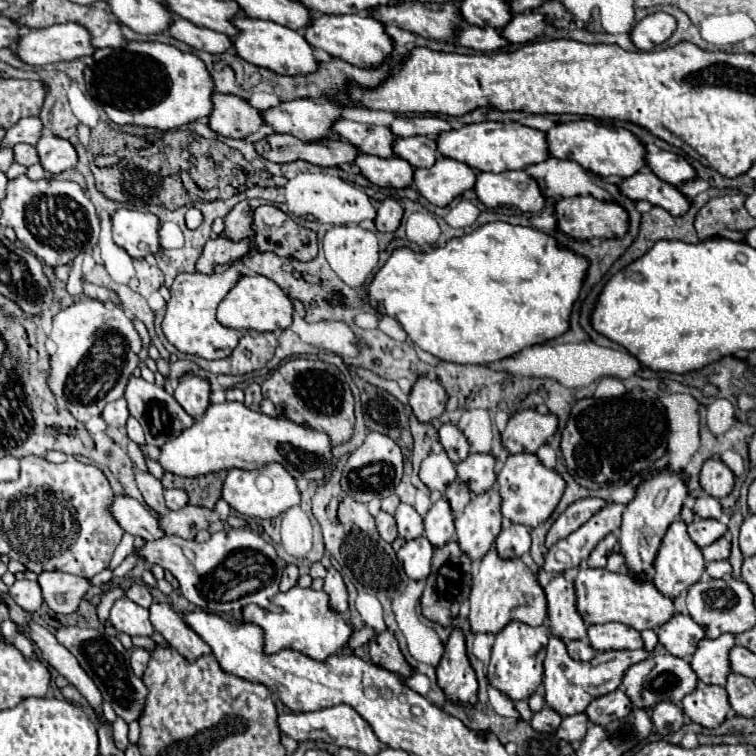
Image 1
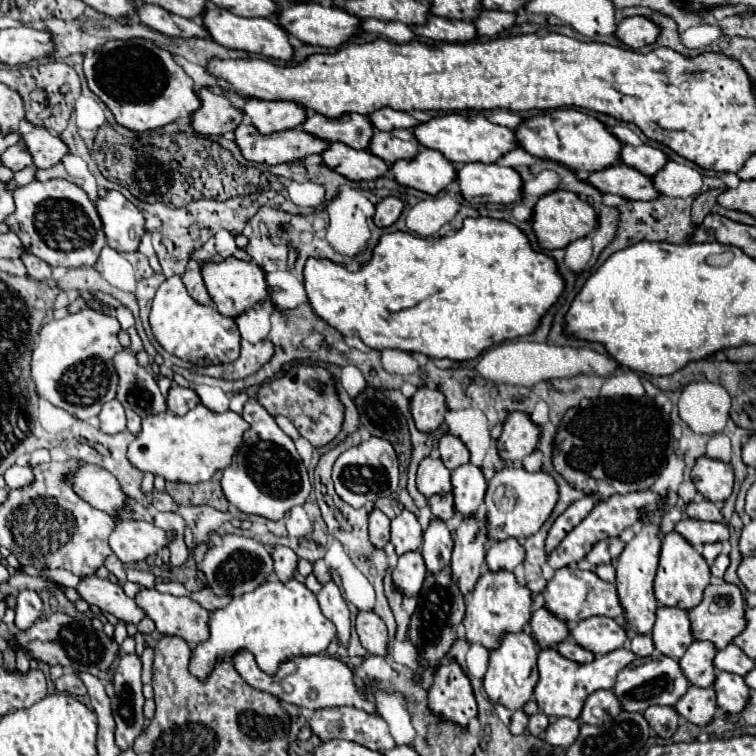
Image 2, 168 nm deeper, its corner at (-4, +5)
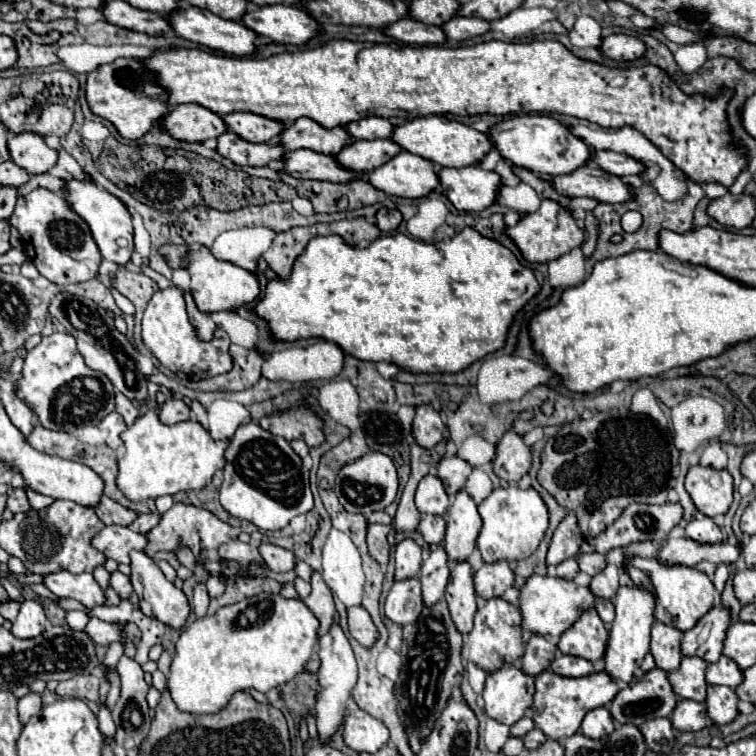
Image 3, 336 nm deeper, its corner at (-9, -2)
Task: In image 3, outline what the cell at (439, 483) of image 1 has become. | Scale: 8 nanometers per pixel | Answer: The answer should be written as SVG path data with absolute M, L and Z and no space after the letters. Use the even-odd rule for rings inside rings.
M427 474L415 492L415 506L421 514L435 514L435 516L445 516L447 508L449 508L449 496L441 484L441 480L437 480L437 476Z

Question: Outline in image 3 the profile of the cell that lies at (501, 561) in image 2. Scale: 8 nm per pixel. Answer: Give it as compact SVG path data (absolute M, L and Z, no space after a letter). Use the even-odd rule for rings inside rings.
M499 560L497 564L483 564L473 578L475 594L481 600L499 598L507 588L511 588L515 582L513 568L507 560Z

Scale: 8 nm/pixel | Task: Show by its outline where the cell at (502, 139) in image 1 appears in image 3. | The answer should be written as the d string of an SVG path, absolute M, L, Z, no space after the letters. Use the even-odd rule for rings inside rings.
M419 116L411 118L393 128L391 140L399 144L403 150L417 154L425 160L431 160L437 166L473 166L477 164L489 150L493 150L493 142L483 134L469 126L463 126L455 120L447 120L445 116Z

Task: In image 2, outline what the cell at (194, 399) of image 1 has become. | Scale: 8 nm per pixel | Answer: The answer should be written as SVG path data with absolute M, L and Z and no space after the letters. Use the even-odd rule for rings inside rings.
M172 387L168 393L168 409L176 415L186 415L190 409L200 405L200 397L196 391L188 387Z

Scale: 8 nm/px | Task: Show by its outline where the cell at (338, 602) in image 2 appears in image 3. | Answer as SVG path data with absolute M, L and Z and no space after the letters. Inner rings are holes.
M337 618L333 628L329 630L329 634L319 638L319 658L321 658L321 666L317 670L317 684L319 690L315 694L315 716L317 716L317 732L319 732L319 742L321 744L329 744L329 740L335 736L335 732L339 730L343 718L345 718L345 710L347 710L347 700L351 696L351 690L357 682L357 662L353 656L353 650L345 638L345 634L341 632Z

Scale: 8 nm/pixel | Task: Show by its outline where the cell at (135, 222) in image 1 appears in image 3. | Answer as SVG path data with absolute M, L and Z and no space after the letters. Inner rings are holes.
M71 178L71 180L65 180L63 190L65 190L65 202L69 204L69 208L77 216L81 216L91 228L91 236L99 246L101 256L119 266L125 266L133 254L133 226L131 226L131 214L121 204L121 200L105 192L105 188L97 186L93 180Z

